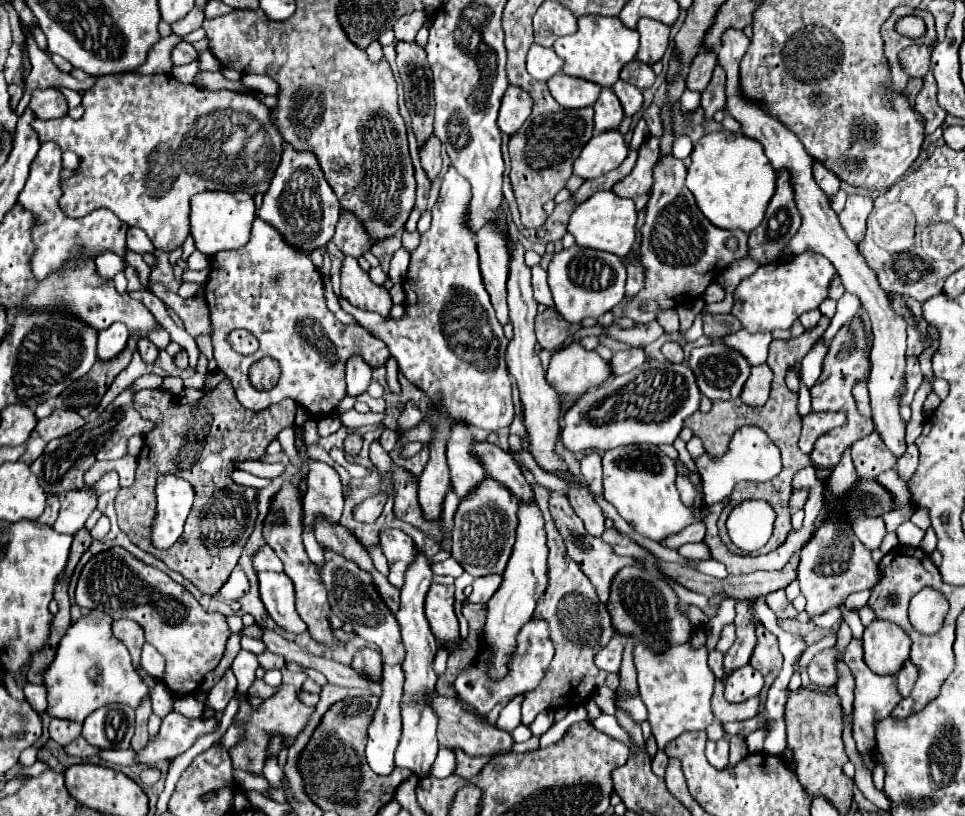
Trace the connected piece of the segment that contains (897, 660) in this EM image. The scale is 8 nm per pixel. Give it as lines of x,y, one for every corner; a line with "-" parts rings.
875,619
863,633
865,661
879,675
897,673
909,659
909,647
911,639
903,627
885,619

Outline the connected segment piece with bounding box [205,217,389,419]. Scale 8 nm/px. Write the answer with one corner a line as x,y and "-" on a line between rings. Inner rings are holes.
259,217
253,223
251,239
245,247
230,251
219,251
211,257
211,273
209,281
205,285
205,299
211,311
211,327
213,327
213,349
215,349
215,361
219,369
233,381
233,389
237,393
237,399
245,409
251,411
263,411
271,407
273,403
279,403
287,397
291,397
295,403
299,403
303,409
307,409
315,419
331,415
339,401
347,395
345,391
345,363
351,355
359,353
363,359
367,359
373,367
385,365
389,359
389,349
385,343
375,339
369,331
361,329
361,325
343,325
335,319
335,315
327,309
323,299
323,279
321,273
313,267
311,259
303,255
301,251
295,251
289,247
277,231
-
233,329
247,329
259,339
259,351
253,355
239,355
231,349
227,343
227,337
-
261,357
273,357
281,365
281,379
279,383
269,391
259,391
249,383
247,371
253,365
253,361
259,361

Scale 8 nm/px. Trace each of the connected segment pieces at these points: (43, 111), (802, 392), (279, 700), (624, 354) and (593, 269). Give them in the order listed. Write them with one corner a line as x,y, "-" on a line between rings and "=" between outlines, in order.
35,89
31,93
31,101
29,101
29,109
33,111
33,115
37,119
57,119
67,115
67,101
65,97
55,91
55,89
=
801,381
801,389
799,389
799,413
807,415
809,411
811,411
811,395
809,395
809,389
=
279,687
279,693
273,695
271,699
263,701
259,705
259,709
253,709
249,703
249,695
241,695
239,697
239,713
235,715
235,721
243,721
245,723
245,735
243,739
229,749
229,755
233,759
233,767
235,769
243,769
251,775
263,775
263,765
267,759
267,749
269,749
269,739
273,735
297,735
303,725
307,723
309,715
313,713
313,707
303,705
297,699
297,689
295,687
=
629,349
629,351
617,351
613,355
613,361
611,361
611,369
613,369
613,375
621,375
621,373
627,373
637,367
641,366
641,363
645,362
645,353
643,349
=
569,247
561,253
555,253
549,263
549,289
557,311
569,321
579,323
587,317
601,317
611,311
625,297
625,265
623,261
605,251
595,251
589,247

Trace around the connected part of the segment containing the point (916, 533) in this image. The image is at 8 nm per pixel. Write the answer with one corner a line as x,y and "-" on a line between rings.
905,521
897,527
897,539
899,539
899,545
905,545
905,547
917,547
923,539
925,531
921,531
919,527
915,527
911,521

